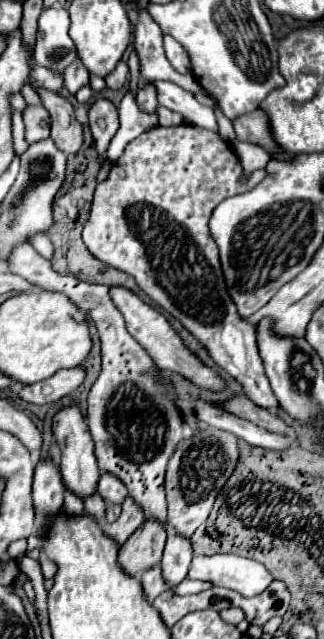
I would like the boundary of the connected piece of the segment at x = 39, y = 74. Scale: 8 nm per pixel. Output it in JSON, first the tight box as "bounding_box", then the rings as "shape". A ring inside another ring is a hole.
{"bounding_box":[28,67,62,91],"shape":[[[34,67],[30,71],[30,77],[28,77],[28,83],[34,91],[40,91],[40,89],[46,89],[46,91],[58,91],[62,87],[62,77],[58,77],[54,71],[50,69],[42,69],[42,67]]]}

